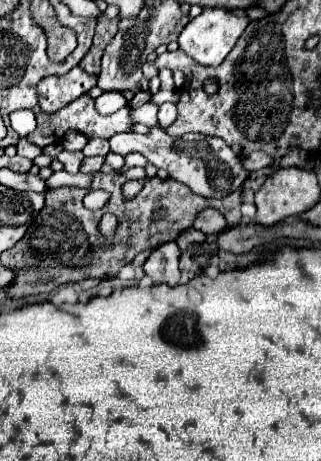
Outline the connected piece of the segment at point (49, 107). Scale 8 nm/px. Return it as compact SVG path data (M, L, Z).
M72 67L72 71L64 75L52 75L38 83L38 105L44 113L56 113L94 85L94 75L88 75L80 67Z

